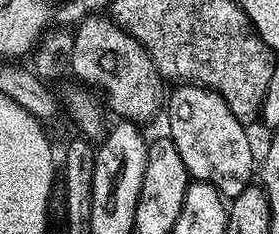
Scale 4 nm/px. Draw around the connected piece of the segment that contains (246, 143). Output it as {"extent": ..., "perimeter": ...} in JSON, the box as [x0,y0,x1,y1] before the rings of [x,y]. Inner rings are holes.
{"extent":[165,84,257,199],"perimeter":[[[194,84],[176,85],[176,90],[166,95],[165,114],[167,110],[167,130],[166,133],[177,144],[177,152],[181,152],[181,160],[185,160],[185,168],[188,175],[194,181],[208,182],[217,188],[224,199],[236,198],[241,192],[245,192],[247,186],[252,185],[251,169],[256,169],[257,154],[251,151],[251,142],[247,139],[248,127],[233,116],[229,104],[217,92],[206,90],[203,86]]]}

